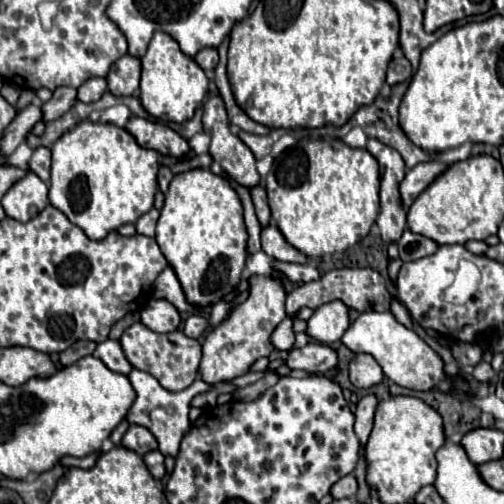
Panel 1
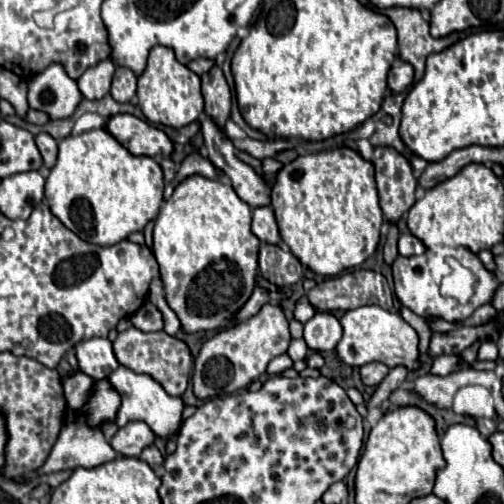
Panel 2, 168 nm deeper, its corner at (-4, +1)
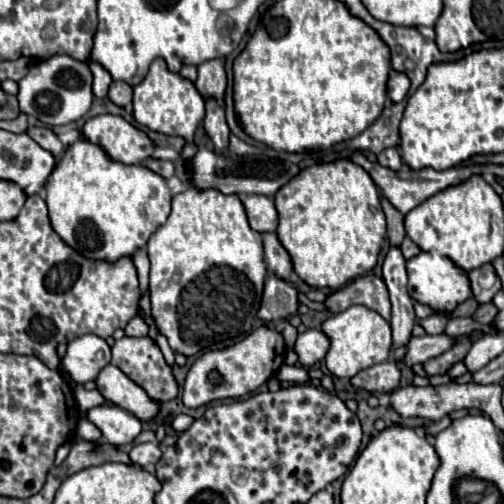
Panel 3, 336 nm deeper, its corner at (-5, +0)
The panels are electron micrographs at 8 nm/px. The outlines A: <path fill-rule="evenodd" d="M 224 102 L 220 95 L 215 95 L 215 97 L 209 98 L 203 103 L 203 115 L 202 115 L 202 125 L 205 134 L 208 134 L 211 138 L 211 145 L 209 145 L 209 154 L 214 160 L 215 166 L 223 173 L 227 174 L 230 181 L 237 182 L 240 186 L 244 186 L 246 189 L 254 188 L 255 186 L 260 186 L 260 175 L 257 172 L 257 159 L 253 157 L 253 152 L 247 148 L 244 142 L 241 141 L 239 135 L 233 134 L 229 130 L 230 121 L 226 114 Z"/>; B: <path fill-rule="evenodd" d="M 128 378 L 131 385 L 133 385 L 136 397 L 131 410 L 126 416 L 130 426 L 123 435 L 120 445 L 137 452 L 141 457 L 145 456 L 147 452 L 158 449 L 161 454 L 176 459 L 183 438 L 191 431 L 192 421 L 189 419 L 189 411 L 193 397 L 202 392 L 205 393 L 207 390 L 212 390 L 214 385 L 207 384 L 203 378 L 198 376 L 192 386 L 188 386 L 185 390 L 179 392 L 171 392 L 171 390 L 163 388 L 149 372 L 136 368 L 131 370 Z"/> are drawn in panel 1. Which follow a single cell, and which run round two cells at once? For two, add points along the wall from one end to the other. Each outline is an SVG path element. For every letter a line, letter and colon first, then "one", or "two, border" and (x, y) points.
A: one
B: two, border (130, 424), (143, 425), (156, 439), (158, 448)

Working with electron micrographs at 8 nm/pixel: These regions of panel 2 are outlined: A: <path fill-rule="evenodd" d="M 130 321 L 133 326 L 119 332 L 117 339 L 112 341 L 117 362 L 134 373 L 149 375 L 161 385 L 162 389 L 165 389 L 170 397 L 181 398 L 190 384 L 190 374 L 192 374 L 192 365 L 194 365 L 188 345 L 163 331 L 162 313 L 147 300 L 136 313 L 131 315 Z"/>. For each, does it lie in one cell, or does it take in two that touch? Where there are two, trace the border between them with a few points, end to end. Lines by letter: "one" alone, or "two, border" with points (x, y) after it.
A: two, border (132, 326), (145, 332), (162, 330)

